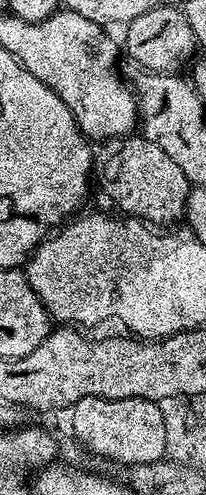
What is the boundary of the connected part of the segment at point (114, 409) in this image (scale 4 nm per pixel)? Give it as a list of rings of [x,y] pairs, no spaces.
[[[87,397],[72,406],[72,429],[76,437],[92,453],[105,457],[108,461],[117,461],[125,467],[159,461],[166,453],[166,427],[162,423],[162,411],[159,404],[146,399],[102,399],[101,397]]]

